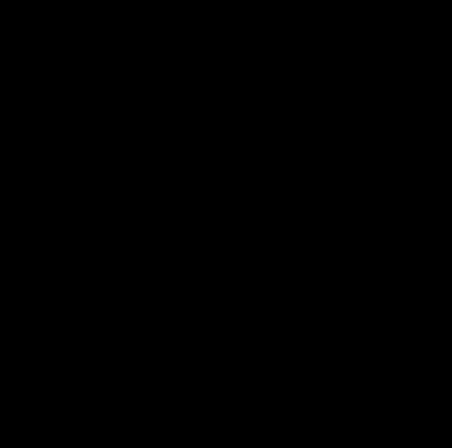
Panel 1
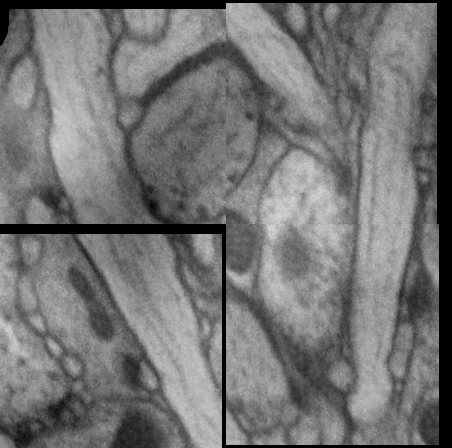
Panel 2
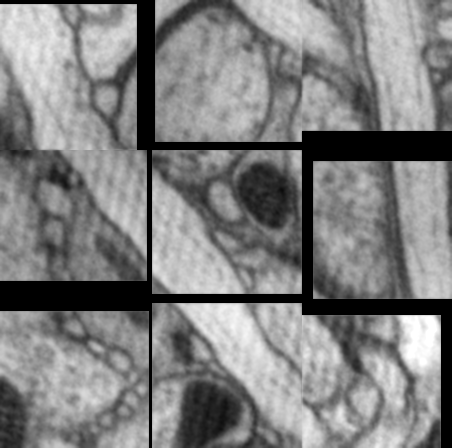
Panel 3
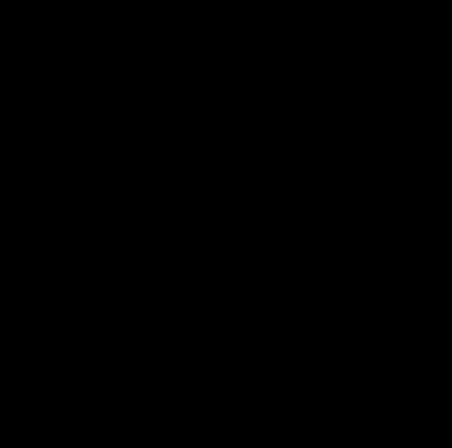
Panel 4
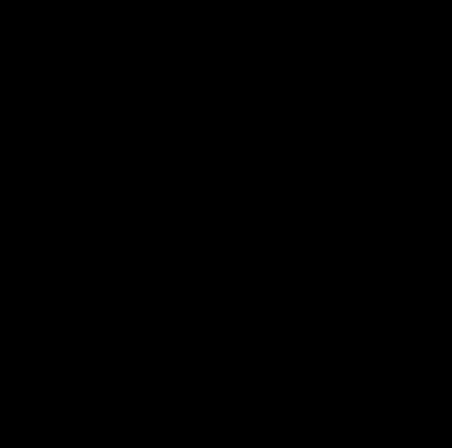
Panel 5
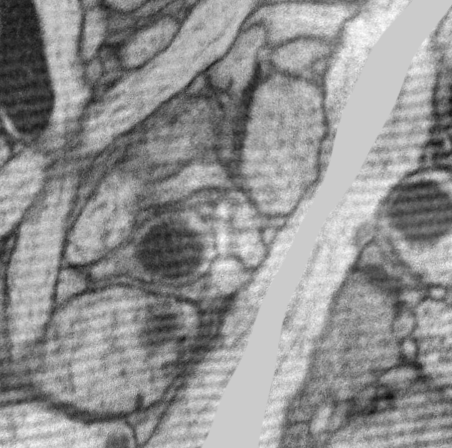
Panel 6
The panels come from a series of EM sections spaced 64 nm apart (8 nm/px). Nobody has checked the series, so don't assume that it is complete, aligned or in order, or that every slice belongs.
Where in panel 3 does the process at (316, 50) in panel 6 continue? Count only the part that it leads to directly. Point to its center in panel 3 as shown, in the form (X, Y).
(363, 399)

